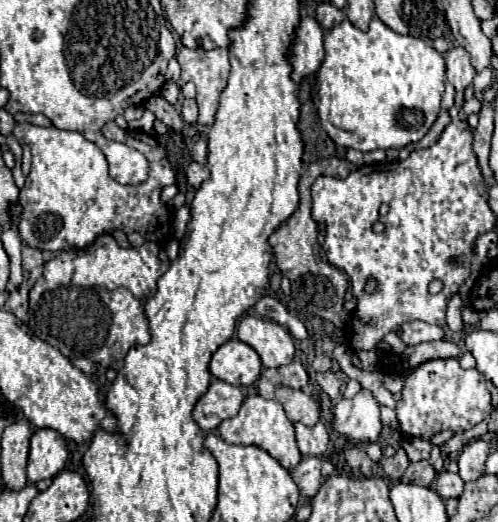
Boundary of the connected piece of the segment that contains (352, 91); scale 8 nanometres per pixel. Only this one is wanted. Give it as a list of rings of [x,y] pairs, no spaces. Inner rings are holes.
[[[374,16],[368,32],[358,30],[348,20],[326,32],[324,50],[326,56],[318,70],[318,116],[322,128],[338,146],[356,148],[360,152],[404,148],[422,140],[422,136],[436,122],[444,94],[446,64],[444,56],[424,40],[400,36]]]

